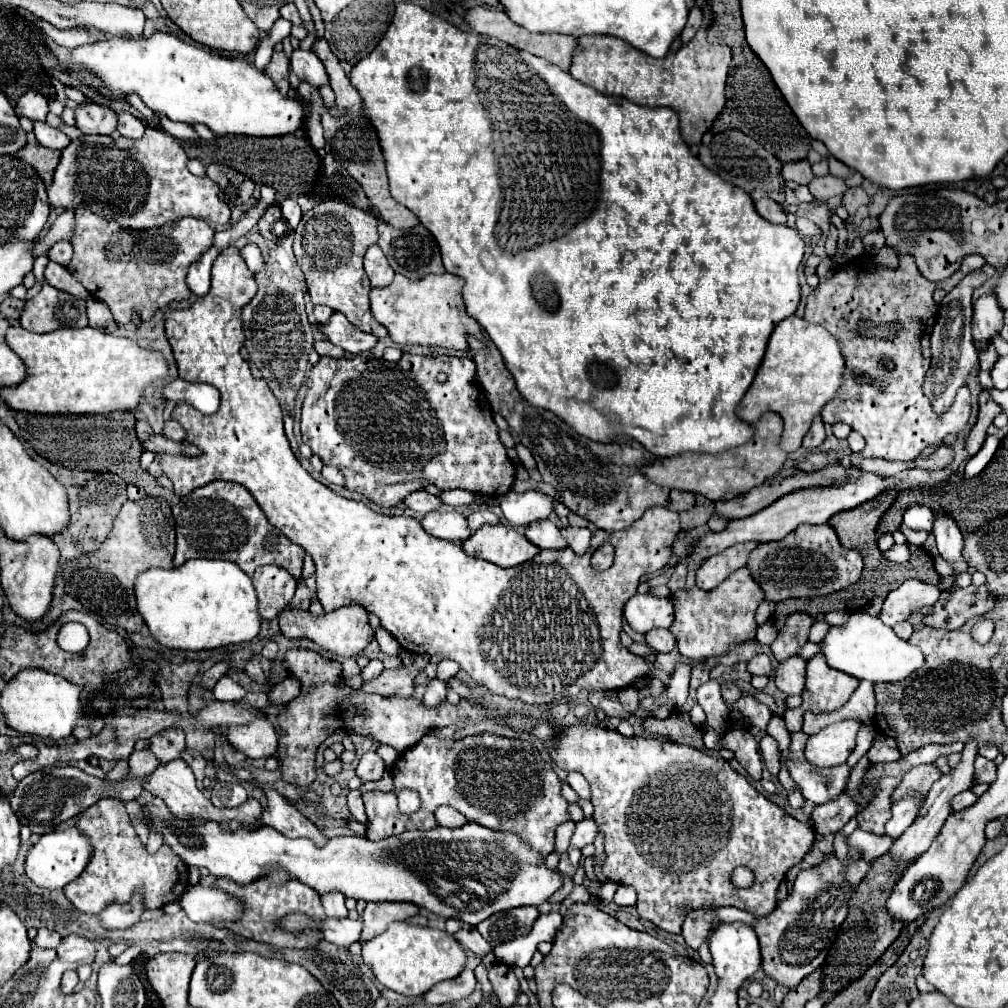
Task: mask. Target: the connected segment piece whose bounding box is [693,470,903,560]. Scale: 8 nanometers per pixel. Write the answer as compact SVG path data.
M861 470L859 478L845 478L845 482L833 484L833 486L813 486L813 488L801 488L797 492L785 494L779 500L775 500L773 504L769 504L767 508L763 508L761 512L743 518L743 520L731 520L727 524L727 528L719 534L709 532L707 536L703 536L693 550L695 560L705 560L721 550L725 550L727 546L739 544L739 542L749 542L749 540L757 540L757 542L771 542L771 540L783 540L787 534L791 534L799 524L825 524L829 522L831 516L843 512L843 510L853 510L859 504L877 498L879 494L883 494L889 488L901 488L903 482L893 482L889 484L887 476L881 476L877 472L867 472Z

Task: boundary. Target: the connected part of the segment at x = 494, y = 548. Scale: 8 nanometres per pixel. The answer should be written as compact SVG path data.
M505 524L481 526L463 542L463 550L469 556L493 562L501 568L515 568L539 554L537 546Z

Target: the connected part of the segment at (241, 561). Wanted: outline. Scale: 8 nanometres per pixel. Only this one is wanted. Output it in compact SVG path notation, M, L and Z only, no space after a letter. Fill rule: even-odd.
M223 480L209 482L183 496L181 502L173 506L173 516L177 532L175 566L183 566L191 558L221 558L235 562L249 576L253 576L259 566L275 564L285 568L295 580L301 578L305 550L269 524L245 486Z

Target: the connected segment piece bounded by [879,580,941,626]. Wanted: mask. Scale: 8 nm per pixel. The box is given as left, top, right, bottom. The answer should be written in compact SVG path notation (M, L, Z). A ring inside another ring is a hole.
M905 580L899 588L889 592L879 618L887 626L895 626L897 622L907 620L915 610L933 606L939 600L939 594L937 586L919 580Z

